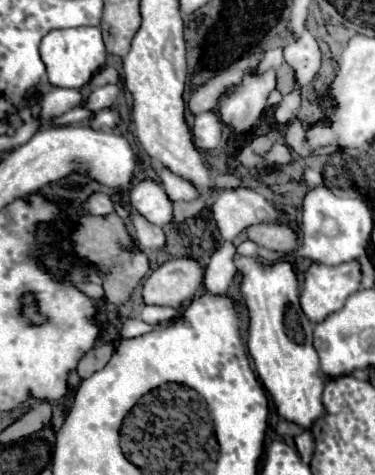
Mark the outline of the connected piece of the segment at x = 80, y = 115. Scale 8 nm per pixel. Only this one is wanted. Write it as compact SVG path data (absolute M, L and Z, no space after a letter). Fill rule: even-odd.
M74 107L72 111L52 119L52 123L54 125L82 125L88 119L88 115L90 115L90 111L86 111L84 107Z

